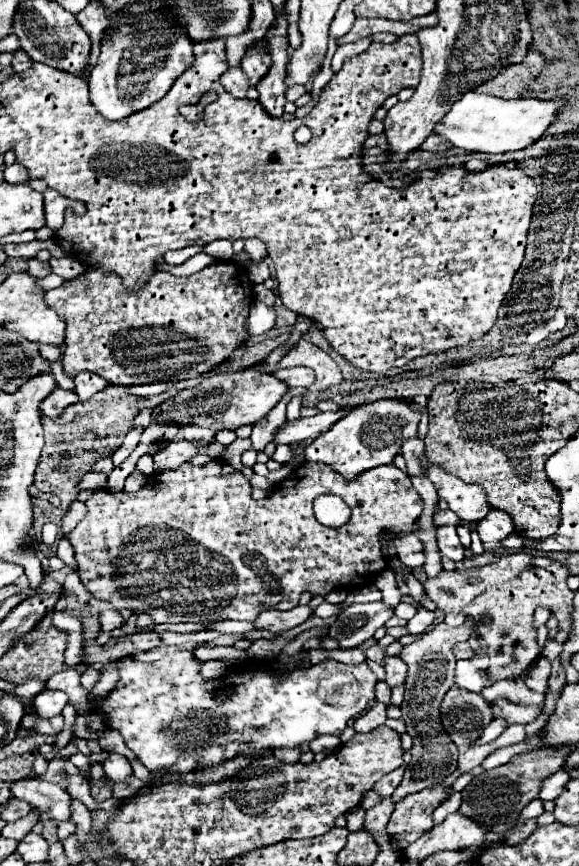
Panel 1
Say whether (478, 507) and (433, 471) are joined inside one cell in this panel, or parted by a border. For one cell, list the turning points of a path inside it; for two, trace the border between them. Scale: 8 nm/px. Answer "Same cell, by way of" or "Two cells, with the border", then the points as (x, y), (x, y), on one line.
Same cell, by way of (460, 488)

